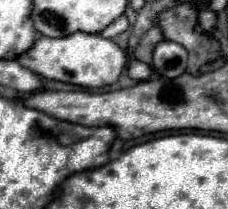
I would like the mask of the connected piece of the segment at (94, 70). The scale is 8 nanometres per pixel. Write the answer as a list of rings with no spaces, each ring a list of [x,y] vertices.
[[[73,33],[67,37],[59,37],[59,39],[41,37],[35,41],[35,45],[27,53],[19,55],[17,61],[23,67],[33,69],[37,75],[41,75],[45,79],[73,83],[73,85],[81,85],[87,89],[101,89],[101,87],[113,85],[119,79],[119,75],[127,63],[127,53],[117,43],[113,43],[111,39],[105,39],[101,35]]]

